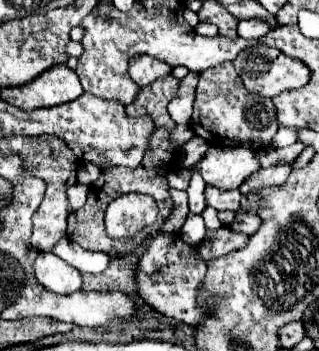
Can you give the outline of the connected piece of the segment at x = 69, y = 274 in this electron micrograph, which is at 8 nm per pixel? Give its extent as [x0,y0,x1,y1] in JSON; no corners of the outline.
[34,252,82,294]

